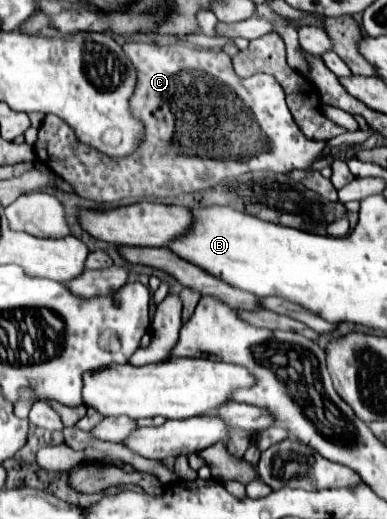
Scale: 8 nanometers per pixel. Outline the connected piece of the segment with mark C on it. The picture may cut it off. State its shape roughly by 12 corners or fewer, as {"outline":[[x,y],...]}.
{"outline":[[125,43],[147,139],[99,155],[47,115],[37,159],[97,203],[307,169],[275,77]]}

